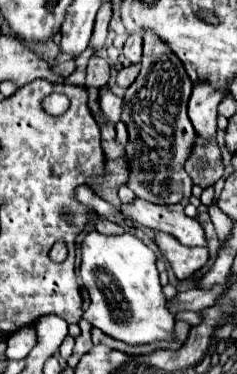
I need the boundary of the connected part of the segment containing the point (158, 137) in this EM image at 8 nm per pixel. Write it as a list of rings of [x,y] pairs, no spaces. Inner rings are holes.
[[[144,35],[144,53],[142,53],[142,69],[136,81],[126,89],[124,107],[122,107],[122,123],[128,129],[128,143],[126,143],[126,163],[128,163],[128,187],[134,191],[136,197],[146,199],[158,205],[180,203],[180,199],[190,197],[192,179],[184,171],[186,159],[194,151],[196,133],[192,135],[192,123],[188,119],[188,99],[192,93],[192,83],[180,63],[180,59],[156,39],[156,35]]]

